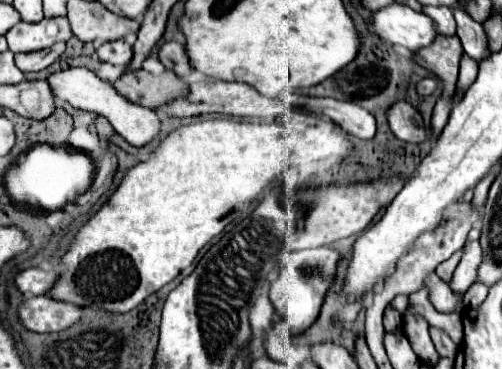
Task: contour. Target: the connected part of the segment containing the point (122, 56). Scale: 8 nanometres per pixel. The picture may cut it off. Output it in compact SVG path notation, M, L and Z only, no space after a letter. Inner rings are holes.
M118 39L118 41L110 41L110 43L102 43L98 47L98 57L100 61L108 61L112 65L120 65L120 67L126 67L132 59L132 47L124 41L124 39Z

